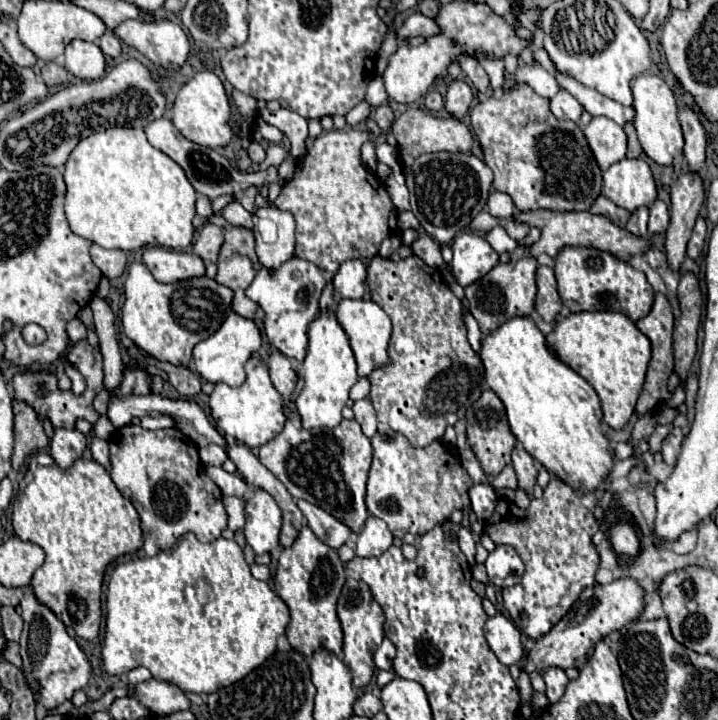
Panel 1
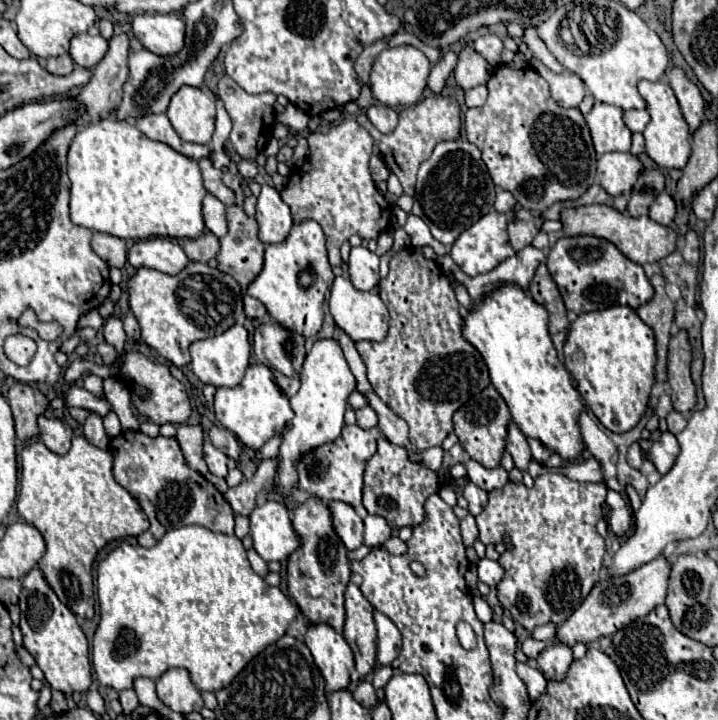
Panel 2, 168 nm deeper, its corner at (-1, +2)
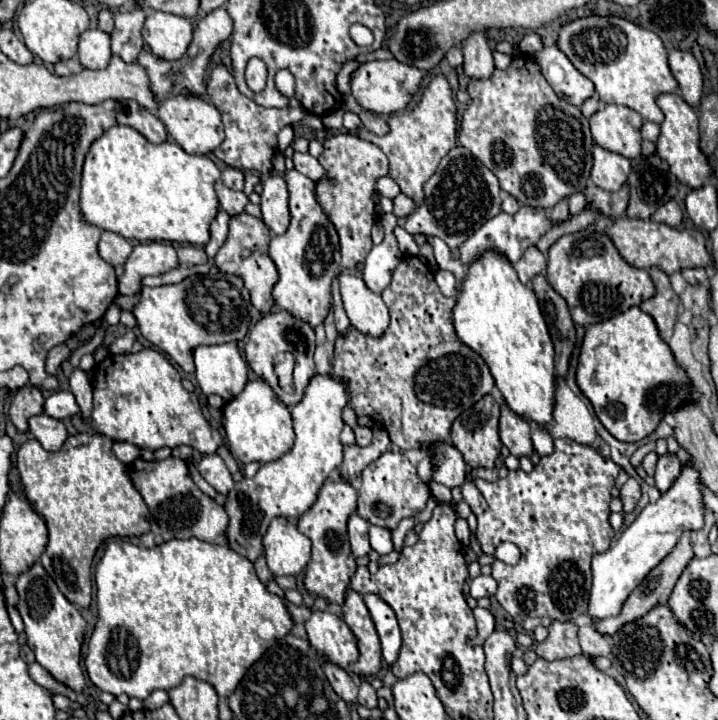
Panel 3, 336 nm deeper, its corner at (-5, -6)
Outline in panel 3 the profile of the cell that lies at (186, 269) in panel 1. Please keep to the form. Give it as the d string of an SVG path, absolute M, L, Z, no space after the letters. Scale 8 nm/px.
M146 242L138 244L130 258L126 260L126 272L118 278L120 294L136 294L140 288L140 278L160 276L178 266L178 256L172 244L164 242Z

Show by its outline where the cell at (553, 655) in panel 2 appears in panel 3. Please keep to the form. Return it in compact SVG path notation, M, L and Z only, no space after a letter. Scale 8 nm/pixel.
M552 622L548 628L548 638L544 644L536 646L536 654L544 660L566 660L572 656L582 654L578 638L576 638L576 626L572 622Z

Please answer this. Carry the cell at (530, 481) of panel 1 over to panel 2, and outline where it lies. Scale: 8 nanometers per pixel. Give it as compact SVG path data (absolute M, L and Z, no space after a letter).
M514 422L508 424L506 450L512 454L514 464L516 464L520 470L526 470L526 468L528 468L528 462L530 462L530 458L532 458L530 446L528 446L528 438L520 432L520 428L518 428Z

